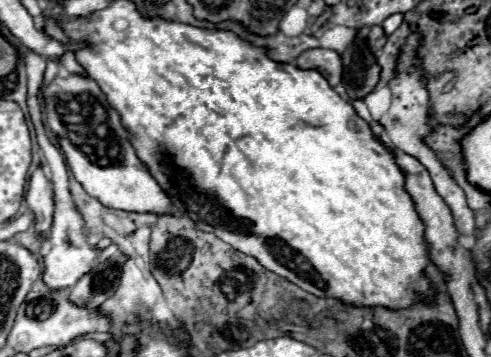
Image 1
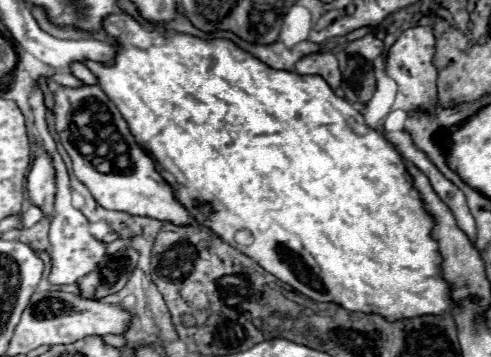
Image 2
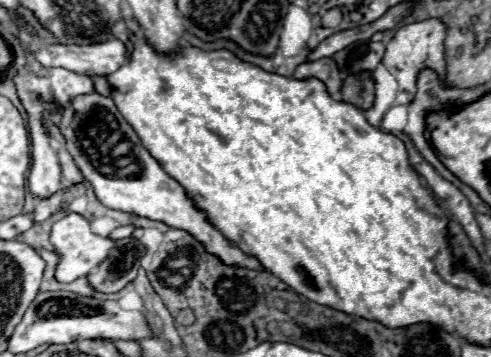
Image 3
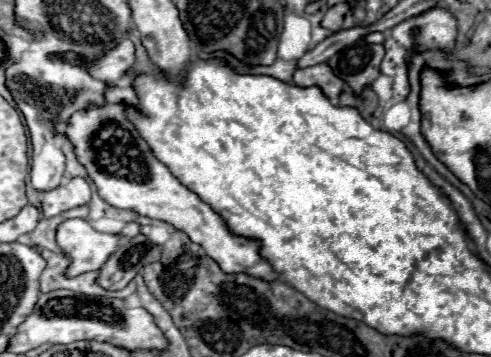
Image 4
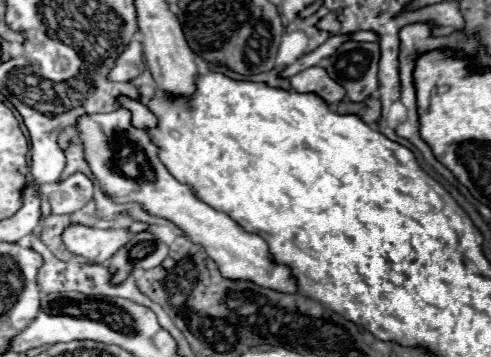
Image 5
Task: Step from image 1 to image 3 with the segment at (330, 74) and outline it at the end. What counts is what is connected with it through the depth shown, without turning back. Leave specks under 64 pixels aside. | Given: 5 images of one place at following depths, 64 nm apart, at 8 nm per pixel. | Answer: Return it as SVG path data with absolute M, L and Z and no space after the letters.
M320 58L320 60L314 60L314 62L302 62L296 72L294 72L294 78L318 78L322 80L326 86L328 86L328 92L338 98L338 92L340 92L340 86L342 86L342 80L340 80L340 74L338 74L338 66L332 58Z

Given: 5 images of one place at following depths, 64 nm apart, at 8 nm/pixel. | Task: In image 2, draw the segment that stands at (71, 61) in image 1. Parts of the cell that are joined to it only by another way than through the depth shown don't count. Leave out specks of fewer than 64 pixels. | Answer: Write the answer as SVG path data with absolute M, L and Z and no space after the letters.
M72 62L72 64L70 64L70 72L72 72L78 80L82 80L84 84L98 84L96 76L92 76L92 72L90 72L82 62Z

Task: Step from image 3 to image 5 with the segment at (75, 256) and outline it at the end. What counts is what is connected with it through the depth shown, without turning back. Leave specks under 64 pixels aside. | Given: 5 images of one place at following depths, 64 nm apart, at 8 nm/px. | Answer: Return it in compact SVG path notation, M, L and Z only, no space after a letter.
M70 224L62 232L64 246L90 264L106 264L128 238L128 230L96 230L84 224Z

